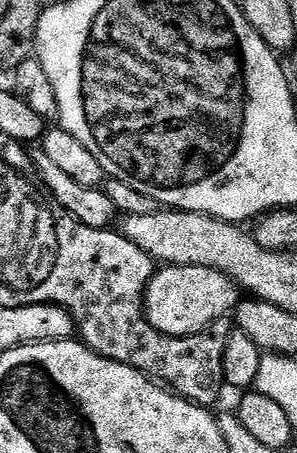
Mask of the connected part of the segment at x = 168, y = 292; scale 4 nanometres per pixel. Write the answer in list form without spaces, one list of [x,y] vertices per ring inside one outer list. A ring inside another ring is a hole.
[[[165,265],[152,275],[144,297],[145,316],[159,333],[188,337],[207,331],[214,321],[235,311],[240,290],[228,276],[210,267]]]

